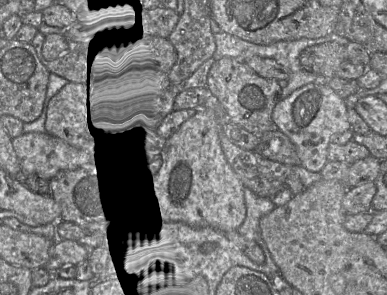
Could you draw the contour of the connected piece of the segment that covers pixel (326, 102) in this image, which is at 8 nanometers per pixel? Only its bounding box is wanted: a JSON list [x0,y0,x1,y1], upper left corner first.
[272,80,351,172]

